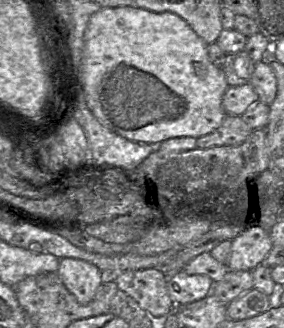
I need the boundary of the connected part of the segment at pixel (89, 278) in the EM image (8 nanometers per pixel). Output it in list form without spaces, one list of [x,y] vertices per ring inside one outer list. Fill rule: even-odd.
[[[60,259],[57,274],[68,291],[81,304],[90,302],[102,284],[99,268],[81,259]]]

